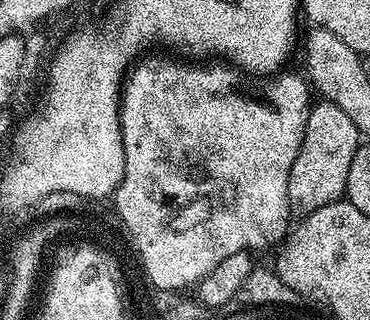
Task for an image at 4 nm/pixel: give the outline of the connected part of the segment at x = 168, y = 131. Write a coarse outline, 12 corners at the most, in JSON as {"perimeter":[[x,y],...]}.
{"perimeter":[[142,58],[115,192],[153,279],[291,230],[304,74]]}

